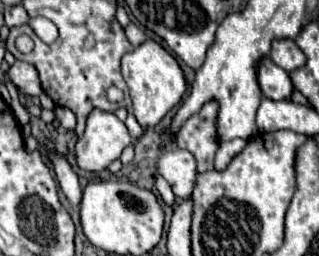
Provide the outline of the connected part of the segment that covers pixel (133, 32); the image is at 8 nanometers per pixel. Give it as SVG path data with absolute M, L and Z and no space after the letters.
M130 22L130 24L124 28L124 32L126 32L126 38L130 40L132 46L140 46L140 44L146 40L146 34L144 34L134 22Z

